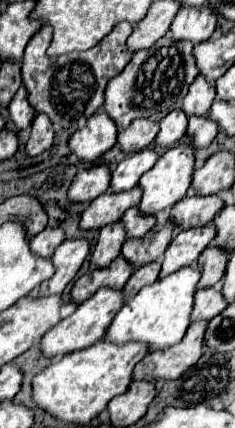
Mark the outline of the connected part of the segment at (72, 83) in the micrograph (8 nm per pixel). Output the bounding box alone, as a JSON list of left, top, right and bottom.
[22,22,134,128]

